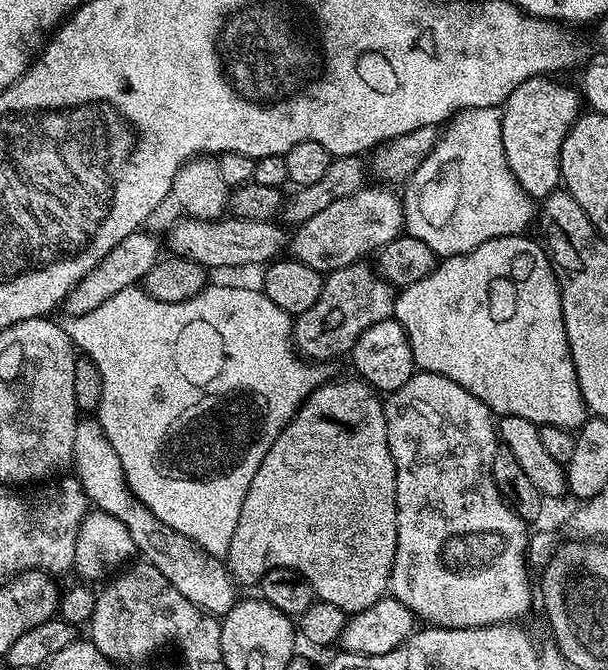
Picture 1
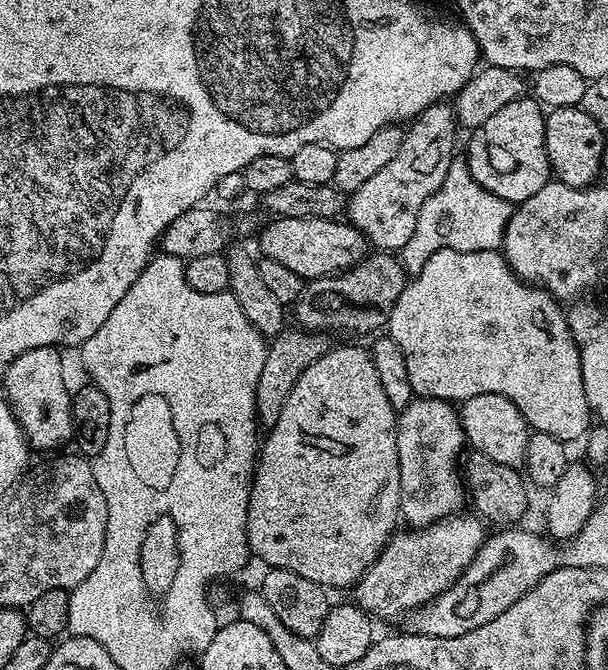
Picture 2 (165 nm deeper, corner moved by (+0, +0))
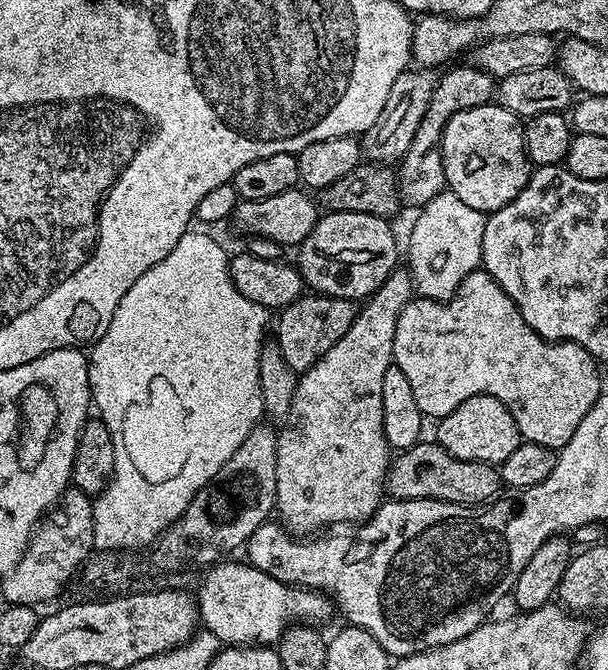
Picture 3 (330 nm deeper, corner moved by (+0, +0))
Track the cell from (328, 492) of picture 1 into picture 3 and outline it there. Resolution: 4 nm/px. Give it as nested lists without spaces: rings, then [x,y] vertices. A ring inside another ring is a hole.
[[[403,267],[392,269],[380,289],[363,301],[350,330],[346,330],[346,334],[322,354],[320,361],[297,379],[292,405],[283,421],[284,429],[279,429],[276,438],[274,509],[279,523],[293,534],[316,534],[333,526],[363,522],[373,516],[385,499],[390,449],[382,422],[382,378],[386,378],[386,370],[394,362],[392,351],[398,318],[414,298],[414,277],[407,267]]]

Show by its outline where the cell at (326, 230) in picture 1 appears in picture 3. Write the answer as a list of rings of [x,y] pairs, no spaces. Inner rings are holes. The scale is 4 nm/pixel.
[[[465,62],[449,72],[440,72],[436,89],[432,91],[430,106],[426,106],[426,114],[418,126],[418,134],[414,134],[414,142],[410,142],[410,150],[406,150],[404,159],[398,164],[400,181],[400,199],[405,205],[428,204],[439,192],[445,191],[444,163],[440,153],[440,139],[444,133],[446,122],[456,113],[489,103],[494,96],[494,78],[489,72]]]

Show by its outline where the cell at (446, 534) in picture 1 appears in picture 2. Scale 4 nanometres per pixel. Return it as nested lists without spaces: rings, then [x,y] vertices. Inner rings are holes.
[[[425,395],[413,398],[405,408],[399,409],[396,441],[403,523],[413,529],[424,528],[427,524],[457,515],[463,509],[460,507],[466,504],[462,475],[462,453],[466,448],[466,439],[457,405]]]

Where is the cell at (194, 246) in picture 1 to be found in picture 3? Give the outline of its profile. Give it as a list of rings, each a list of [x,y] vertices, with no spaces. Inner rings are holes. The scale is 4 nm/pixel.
[[[324,212],[319,217],[314,226],[314,230],[310,230],[310,234],[300,243],[298,251],[300,252],[294,257],[295,263],[298,265],[301,276],[304,279],[305,285],[313,293],[321,296],[333,296],[334,298],[342,298],[343,300],[350,300],[353,302],[363,302],[377,292],[382,286],[382,282],[386,282],[388,275],[392,273],[392,269],[397,267],[398,260],[396,260],[396,236],[392,233],[392,228],[387,219],[383,216],[375,216],[374,214],[350,214],[349,212]]]

